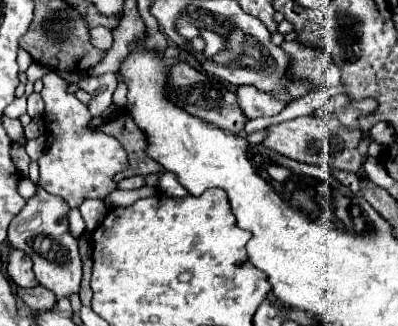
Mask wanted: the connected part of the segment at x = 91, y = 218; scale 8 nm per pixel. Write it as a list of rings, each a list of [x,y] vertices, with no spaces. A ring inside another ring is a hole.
[[[86,199],[78,209],[80,209],[82,217],[84,217],[86,231],[90,231],[90,233],[102,223],[102,219],[106,215],[106,207],[104,207],[104,203],[100,199]]]

